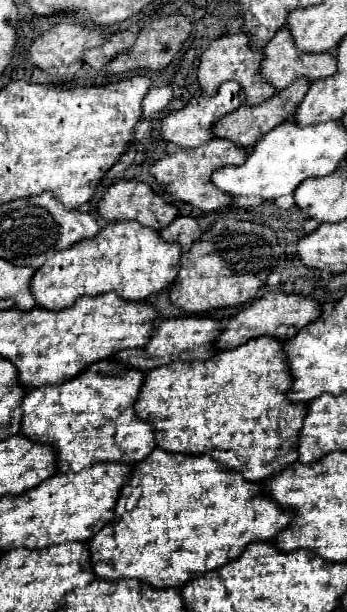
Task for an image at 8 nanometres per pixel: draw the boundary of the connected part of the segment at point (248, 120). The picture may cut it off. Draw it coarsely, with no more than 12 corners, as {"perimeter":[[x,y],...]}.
{"perimeter":[[299,78],[259,106],[239,106],[215,124],[241,148],[297,110],[309,80]]}

